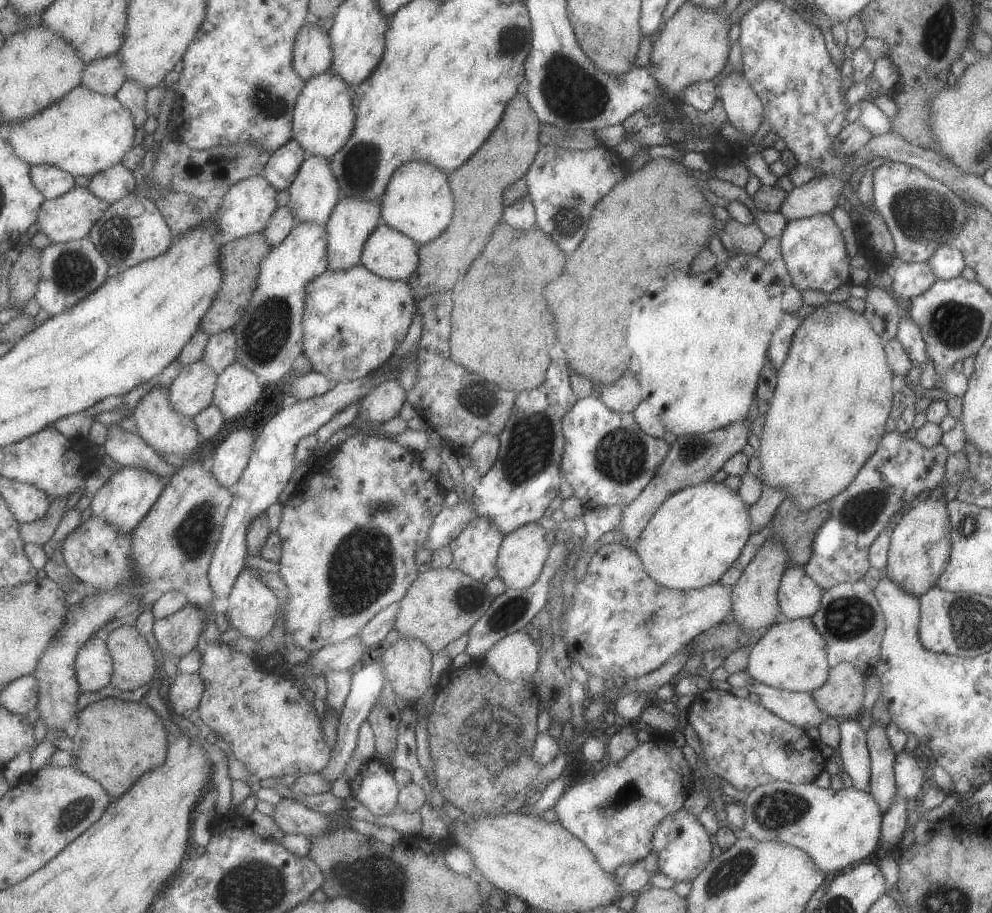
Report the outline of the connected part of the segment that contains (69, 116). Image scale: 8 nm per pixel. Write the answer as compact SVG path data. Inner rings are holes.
M83 84L40 114L18 124L9 124L8 133L7 141L14 146L17 155L31 165L53 164L74 176L92 178L122 164L142 136L132 110L118 95L105 95Z

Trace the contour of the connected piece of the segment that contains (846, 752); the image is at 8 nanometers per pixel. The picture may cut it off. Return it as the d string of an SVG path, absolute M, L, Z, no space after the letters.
M857 718L840 720L840 732L840 744L836 751L840 765L851 776L856 790L870 793L872 768L867 732Z

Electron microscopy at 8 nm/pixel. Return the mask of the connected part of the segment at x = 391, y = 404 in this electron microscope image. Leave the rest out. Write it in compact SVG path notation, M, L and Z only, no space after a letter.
M388 380L366 396L360 415L376 424L388 422L400 417L406 401L409 401L408 390L401 380Z

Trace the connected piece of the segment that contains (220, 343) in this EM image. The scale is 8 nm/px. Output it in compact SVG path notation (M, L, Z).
M235 329L212 335L203 360L206 360L206 364L210 364L221 375L229 366L238 361L238 345Z

